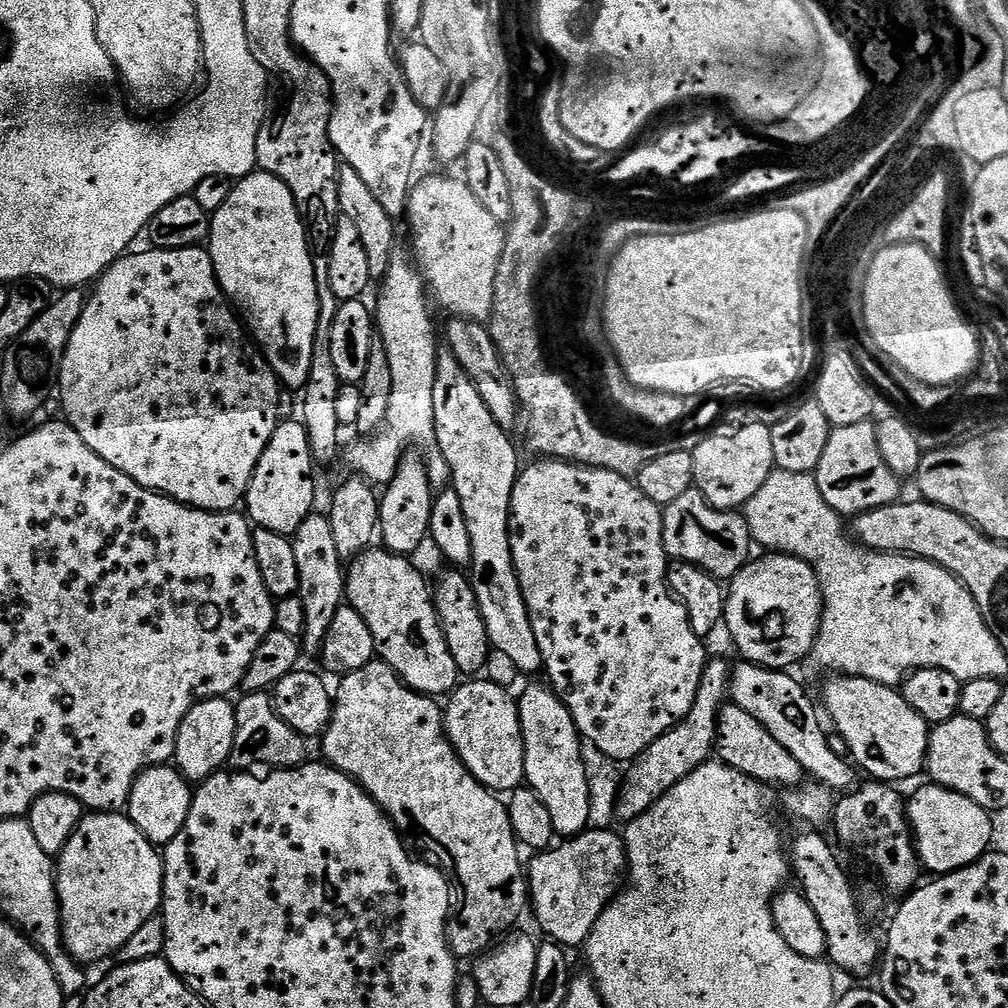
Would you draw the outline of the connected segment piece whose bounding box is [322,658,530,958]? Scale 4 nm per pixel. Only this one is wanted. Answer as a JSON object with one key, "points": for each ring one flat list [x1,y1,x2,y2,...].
{"points":[[373,658,366,666,362,666,362,670,354,670,349,676,343,677,339,681,340,689,335,689,334,703,332,705,332,717,328,723,328,728,322,734,324,740,324,756,323,759,331,764,333,768,344,772,352,780,355,780,365,792,371,796,382,811,388,813,388,819,396,825,401,833,407,834,409,837,417,836,424,843,424,848,429,852,431,859,442,869,448,878,450,890,450,906,448,907,448,945,452,947,452,955,457,958,463,956,472,956,476,958,485,950,493,947,497,938,503,937,505,933,513,927,512,923,519,918,530,904,530,893,528,890,528,882,526,879,526,868,520,864,520,852,518,841,512,823,508,817,508,805,497,793,488,791,487,788,481,786,466,770,466,766,458,758,456,751,452,749,452,743,448,741,448,735,444,732,444,713,441,705,433,697,423,696,420,692,408,687,396,671,384,663,379,658]]}

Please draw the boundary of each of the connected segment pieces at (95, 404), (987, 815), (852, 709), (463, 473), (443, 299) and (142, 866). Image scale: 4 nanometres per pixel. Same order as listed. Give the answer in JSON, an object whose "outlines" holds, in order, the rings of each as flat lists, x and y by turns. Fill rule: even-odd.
{"outlines":[[[203,247,158,248,147,251,133,251,114,261,95,281,92,294,90,292,85,299,81,317,78,318,65,348,58,377,60,404,64,407,62,416,71,428,78,430,78,438,82,438,82,442,86,442,86,446,90,446,90,450,94,450,98,458,110,462,114,470,122,470,122,474,134,478,134,482,144,488,160,492,190,508,200,508,203,512,230,512,237,507,239,500,241,503,247,497,250,478,281,419,282,385,265,360,264,353,250,339,228,297,220,289,212,259]],[[924,782,924,785,913,794,912,800,907,801,906,804,908,810,908,823,912,825,912,835,916,842,916,854,920,858,920,863,922,865,923,871,928,874,935,874,936,876,946,876,949,872,957,872,962,870,966,866,970,866,975,860,981,860,982,857,988,855,992,845,992,818,993,813,987,812,982,806,978,806,978,802,974,802,971,798,966,798,966,794,958,794,954,790,949,788,943,788,941,784,934,784,931,782]],[[836,676,833,677,828,685,824,688,824,708,823,711,826,713,828,711,828,716,832,719,832,724,836,727,836,732,838,735,844,739,844,744,848,747,847,755,851,757,854,761,855,767,857,769,863,770,865,768,866,771,869,772,871,779,876,782,897,782,896,780,908,780,911,776,921,775,922,769,924,768,924,759,926,758,926,754,928,753,928,734,930,731,930,725,927,720,923,720,920,715,918,715,911,706,906,702,906,698,903,694,901,694,895,687,879,684,878,682,874,682,873,680,867,680,866,678,862,678,861,676]],[[441,351,436,357,434,370,434,444,440,447,440,452,448,463,448,472,452,475,450,487,458,494,462,514,466,518,466,530,470,534,472,547,470,583,482,618,486,622,489,645,512,658,520,674,539,673,544,667,542,654,538,650,538,642,534,642,534,630,530,626,526,602,522,598,522,590,516,577,508,537,508,507,512,501,516,477,520,475,522,467,522,461,516,457,516,448,508,436,511,435,503,426,494,422,494,414,486,410,486,402,482,402,482,394,478,394,466,370,462,370,462,366,451,352]],[[428,176,413,183,408,193,407,220,416,264,441,306,456,318,487,321,492,314,498,262,504,249,501,221,490,218,463,179,451,180,448,176]],[[92,812,85,815,59,854,58,863,55,865,55,881,56,898,60,903,60,933,63,936,64,950,84,966,96,964,99,960,106,959,107,956,115,957,120,948,126,946,126,942,130,942,130,937,142,927,142,922,146,922,161,911,164,902,164,862,161,853,157,845,151,844,142,834,142,830,138,830,138,826,134,826,134,822,120,812]]]}

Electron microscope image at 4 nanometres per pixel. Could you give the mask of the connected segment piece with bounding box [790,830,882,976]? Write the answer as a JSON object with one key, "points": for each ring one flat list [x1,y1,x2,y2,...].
{"points":[[808,830,805,836,800,836,796,841,790,844,790,868,794,873,794,880,798,883,799,891,803,892,806,902,810,902,810,906,814,906,814,914,818,914,818,922,822,924,822,930,826,936,828,950,827,959,831,961,837,969,841,968,844,972,849,972,852,976,864,976,868,971,877,967,878,961,882,956,882,944,878,939,872,937,870,929,864,925,865,917,862,915,861,909,858,907,857,895,852,894,852,886,848,882,848,876,844,873,842,865,836,861,836,856,832,853,832,848,819,836,819,831]]}

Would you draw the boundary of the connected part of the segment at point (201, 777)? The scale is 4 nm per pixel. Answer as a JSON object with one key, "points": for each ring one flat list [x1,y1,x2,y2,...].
{"points":[[216,696,213,700,199,700,182,718,182,726,176,735,176,754,174,764,178,771,189,782,203,782,216,772,221,771,232,759,234,730,236,729,236,706,231,699]]}

